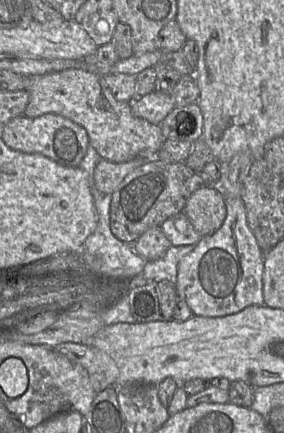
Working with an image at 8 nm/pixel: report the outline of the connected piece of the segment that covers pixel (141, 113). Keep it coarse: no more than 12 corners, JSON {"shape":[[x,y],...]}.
{"shape":[[153,91],[131,102],[133,115],[160,125],[174,107],[171,94]]}

